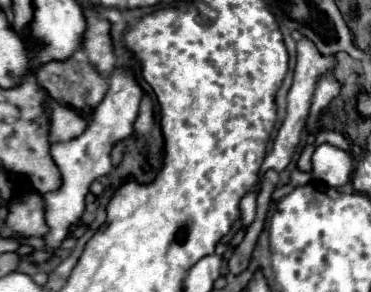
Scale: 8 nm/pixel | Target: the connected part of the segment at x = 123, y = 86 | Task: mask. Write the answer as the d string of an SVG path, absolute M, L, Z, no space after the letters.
M114 68L108 82L110 82L108 94L104 96L102 104L98 104L98 108L94 110L86 132L78 138L68 140L68 142L58 142L58 144L50 146L52 160L56 162L58 170L62 172L62 180L64 180L64 184L58 192L44 194L46 222L50 226L50 232L46 234L46 244L50 248L56 248L68 236L70 226L82 218L84 196L88 194L90 184L98 176L106 176L110 172L112 144L122 138L128 138L132 134L132 126L138 116L138 106L140 106L140 96L142 96L142 88L136 82L136 74L128 68Z

